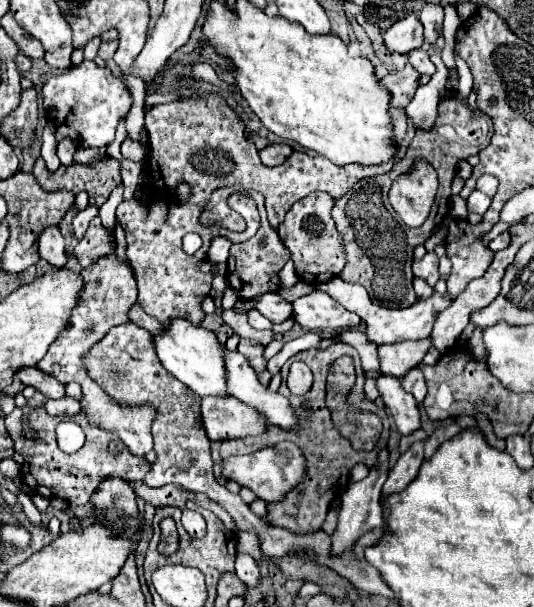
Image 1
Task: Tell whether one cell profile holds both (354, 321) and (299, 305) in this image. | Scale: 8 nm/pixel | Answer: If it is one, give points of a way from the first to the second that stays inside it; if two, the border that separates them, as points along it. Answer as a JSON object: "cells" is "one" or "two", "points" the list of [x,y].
{"cells":"one","points":[[349,322],[311,299]]}

